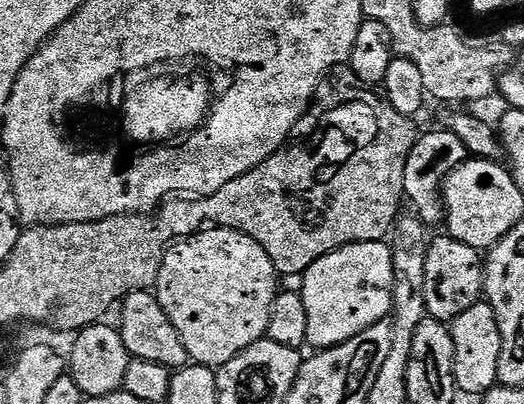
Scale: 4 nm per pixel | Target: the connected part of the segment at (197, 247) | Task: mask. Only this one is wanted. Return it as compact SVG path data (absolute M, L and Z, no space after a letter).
M209 227L198 231L196 235L190 235L187 239L174 242L166 250L161 261L161 268L155 272L155 294L159 305L163 305L167 317L171 317L171 325L175 325L175 329L179 329L179 337L183 337L183 345L187 345L190 360L202 367L220 369L227 361L231 361L239 353L243 353L243 349L247 349L253 343L266 338L267 321L271 317L271 301L275 301L279 290L277 282L279 282L277 270L271 261L271 257L267 257L263 245L259 245L254 239L238 231L232 231L226 227Z

